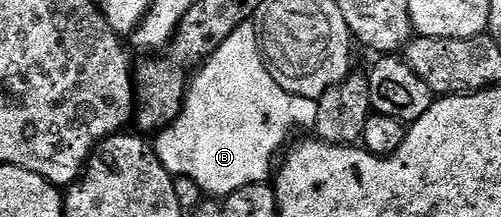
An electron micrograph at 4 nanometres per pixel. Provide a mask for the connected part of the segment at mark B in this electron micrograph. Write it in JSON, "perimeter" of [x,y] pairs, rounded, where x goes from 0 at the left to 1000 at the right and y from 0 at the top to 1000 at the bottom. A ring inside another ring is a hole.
{"perimeter":[[[501,97],[483,106],[395,313],[393,341],[397,350],[379,369],[365,442],[357,535],[339,585],[327,585],[307,627],[305,673],[321,760],[329,760],[343,816],[377,816],[389,834],[413,908],[451,908],[489,853],[535,839],[553,751],[549,710],[575,673],[573,636],[587,613],[589,585],[627,590],[635,470],[593,447],[545,373],[517,207],[517,147]]]}

